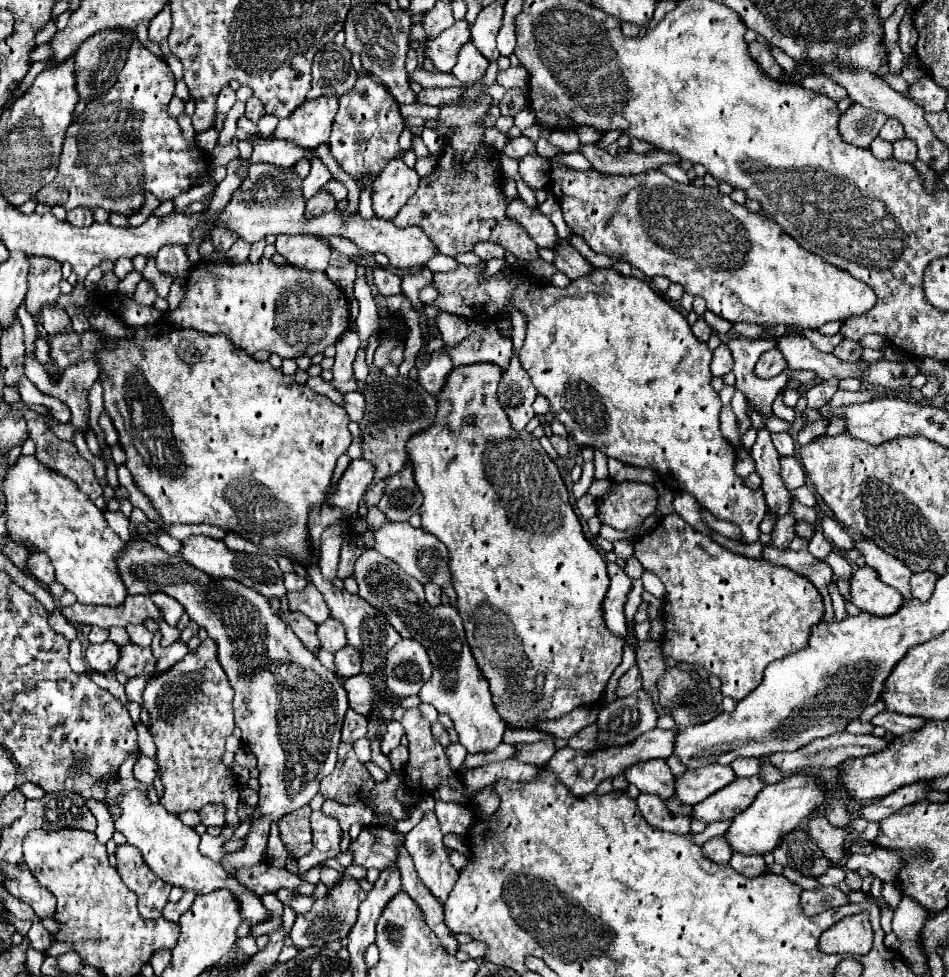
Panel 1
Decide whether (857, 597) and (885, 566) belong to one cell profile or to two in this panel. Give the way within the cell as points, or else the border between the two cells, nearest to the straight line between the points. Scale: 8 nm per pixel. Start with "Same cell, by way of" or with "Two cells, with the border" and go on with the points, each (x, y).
Two cells, with the border (866, 565), (875, 568), (882, 582), (896, 588), (905, 598), (905, 601)

